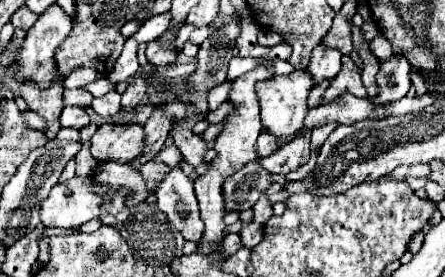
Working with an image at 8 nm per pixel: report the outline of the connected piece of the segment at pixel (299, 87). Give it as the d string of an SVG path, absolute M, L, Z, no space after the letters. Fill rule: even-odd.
M297 69L289 75L275 75L269 81L259 81L257 95L259 95L259 103L261 103L263 127L267 127L271 135L289 139L297 129L303 127L305 113L309 111L307 97L309 97L311 89L313 89L313 77L309 77L309 73L305 73L305 69Z

